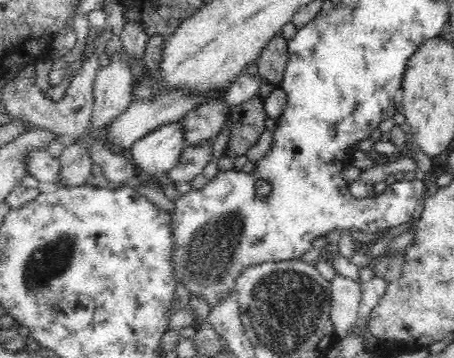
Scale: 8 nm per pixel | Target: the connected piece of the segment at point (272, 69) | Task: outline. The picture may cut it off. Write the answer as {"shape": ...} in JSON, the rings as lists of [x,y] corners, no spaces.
{"shape":[[[278,32],[258,57],[258,75],[262,83],[270,83],[275,87],[281,86],[289,59],[288,41],[284,39],[282,32]]]}

